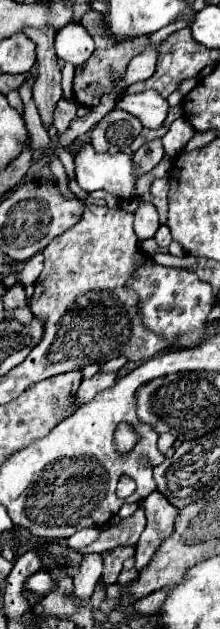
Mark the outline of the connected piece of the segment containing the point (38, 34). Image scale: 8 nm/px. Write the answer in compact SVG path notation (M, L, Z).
M25 27L23 33L37 43L37 79L33 85L33 99L43 119L43 125L49 127L53 119L53 109L61 99L61 71L57 67L57 55L53 47L57 31L53 27Z

